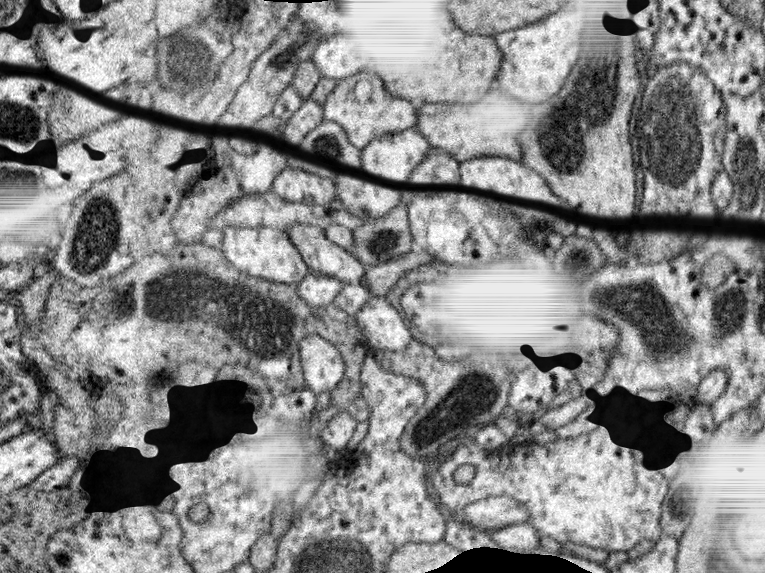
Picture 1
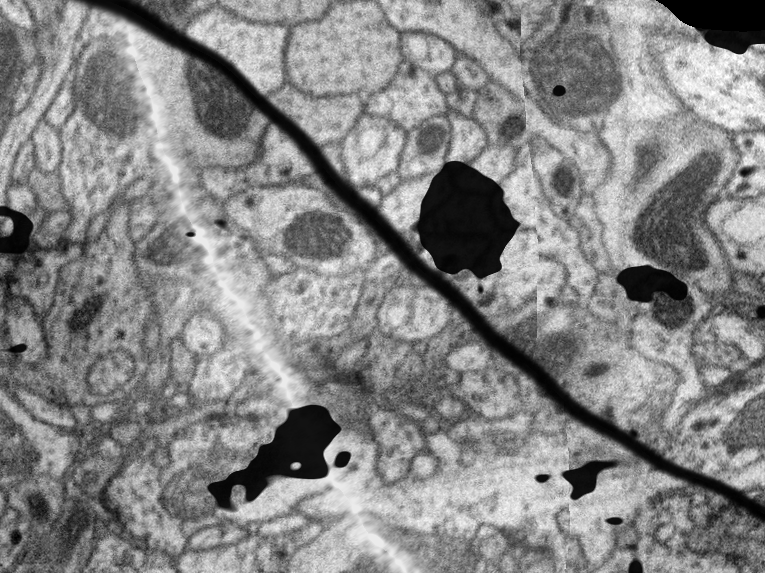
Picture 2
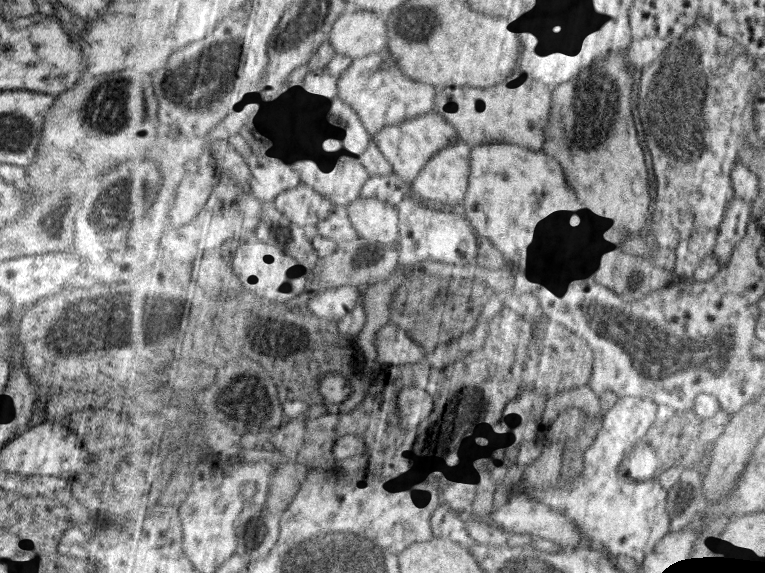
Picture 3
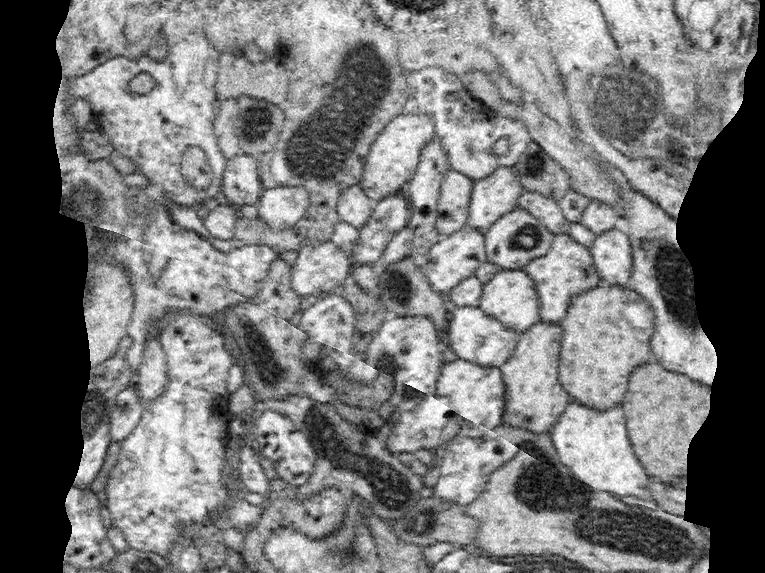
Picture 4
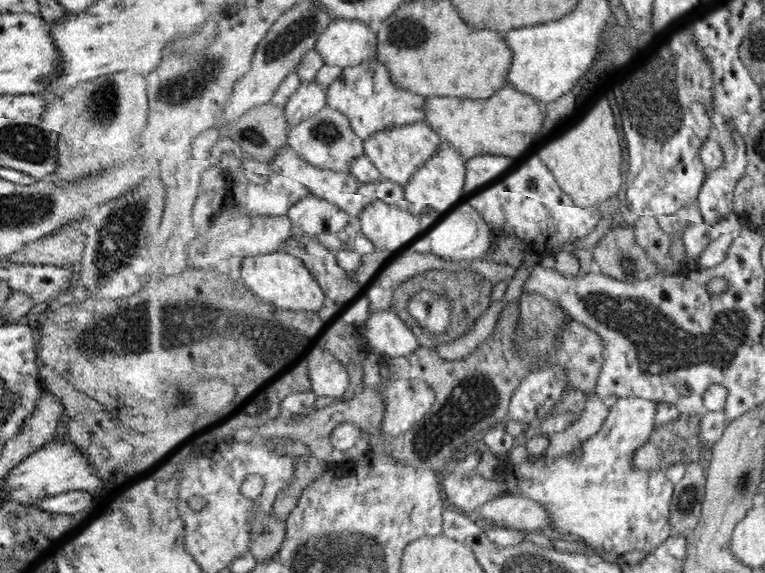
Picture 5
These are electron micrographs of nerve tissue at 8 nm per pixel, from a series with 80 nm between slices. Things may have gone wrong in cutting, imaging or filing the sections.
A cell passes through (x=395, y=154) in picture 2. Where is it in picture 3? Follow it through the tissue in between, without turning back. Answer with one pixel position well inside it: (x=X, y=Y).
(x=409, y=145)

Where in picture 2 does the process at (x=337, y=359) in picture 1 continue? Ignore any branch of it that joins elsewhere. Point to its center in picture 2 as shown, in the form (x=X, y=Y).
(x=472, y=356)

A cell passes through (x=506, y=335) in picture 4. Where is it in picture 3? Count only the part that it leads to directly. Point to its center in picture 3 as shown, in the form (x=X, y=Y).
(x=445, y=179)

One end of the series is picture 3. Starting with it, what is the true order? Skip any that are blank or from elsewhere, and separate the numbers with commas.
3, 5, 1, 4, 2

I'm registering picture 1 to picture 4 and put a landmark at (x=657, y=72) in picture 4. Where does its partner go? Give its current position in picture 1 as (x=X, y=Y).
(x=151, y=27)

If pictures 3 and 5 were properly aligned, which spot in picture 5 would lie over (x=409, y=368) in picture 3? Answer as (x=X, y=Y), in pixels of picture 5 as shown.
(x=412, y=359)

